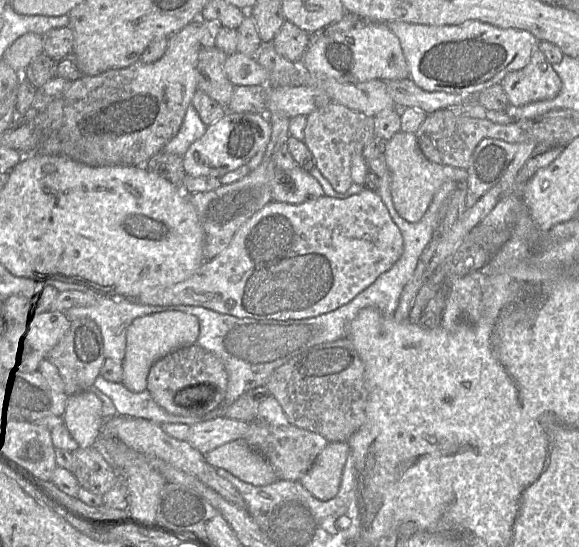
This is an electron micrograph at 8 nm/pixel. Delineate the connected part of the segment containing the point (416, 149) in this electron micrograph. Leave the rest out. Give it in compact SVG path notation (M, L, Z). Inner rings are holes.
M400 130L386 141L384 157L391 175L393 204L398 214L410 223L416 223L422 219L435 193L444 183L454 181L460 184L467 179L465 169L443 166L429 161L422 153L413 133Z

